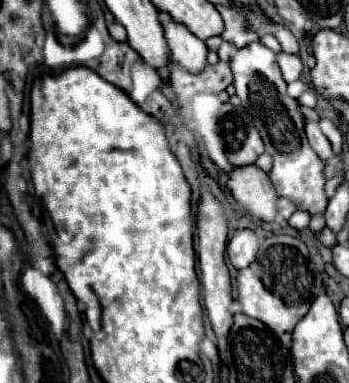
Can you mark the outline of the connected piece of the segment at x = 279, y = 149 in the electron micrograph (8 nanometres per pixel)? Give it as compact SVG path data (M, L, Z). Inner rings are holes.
M253 42L235 52L231 58L231 70L241 106L253 116L253 124L263 138L265 152L273 158L269 178L277 190L277 196L289 198L299 210L305 210L311 216L325 214L329 198L325 194L323 160L309 146L305 134L305 116L299 112L299 100L287 96L287 82L281 76L275 52L259 42Z

